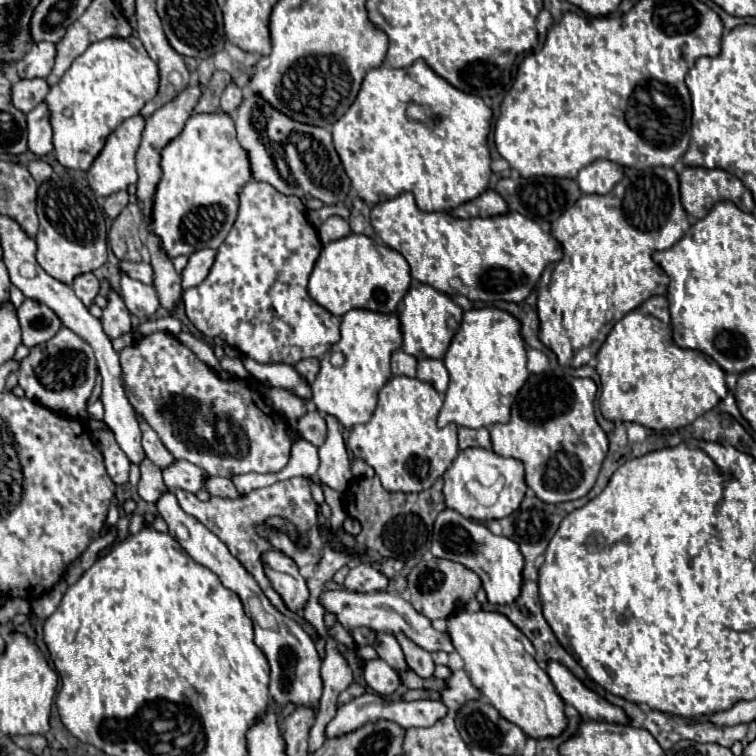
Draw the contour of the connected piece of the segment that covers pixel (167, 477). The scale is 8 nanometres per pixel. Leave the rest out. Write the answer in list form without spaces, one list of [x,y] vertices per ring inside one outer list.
[[[174,460],[170,466],[162,468],[162,476],[168,490],[182,488],[194,494],[202,490],[202,482],[204,482],[204,472],[186,460]]]

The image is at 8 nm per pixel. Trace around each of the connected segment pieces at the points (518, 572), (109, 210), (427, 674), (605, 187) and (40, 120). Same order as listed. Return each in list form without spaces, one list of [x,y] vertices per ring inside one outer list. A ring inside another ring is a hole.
[[[442,510],[434,522],[432,534],[432,554],[436,558],[454,560],[468,570],[476,572],[482,580],[482,588],[486,590],[490,604],[512,604],[522,590],[522,570],[524,570],[524,556],[516,542],[508,540],[506,536],[494,536],[484,524],[464,518],[456,510]]]
[[[116,192],[116,194],[112,194],[110,198],[106,198],[106,202],[104,202],[104,212],[106,212],[110,218],[116,218],[126,204],[128,204],[128,192]]]
[[[398,634],[396,640],[398,640],[398,644],[400,644],[402,650],[404,650],[404,658],[406,658],[408,668],[414,670],[420,678],[426,678],[426,680],[432,678],[432,674],[434,674],[432,656],[430,656],[426,650],[418,648],[414,642],[410,642],[404,634]]]
[[[596,160],[578,174],[578,186],[584,194],[608,194],[624,178],[624,166],[610,160]]]
[[[38,104],[32,112],[28,112],[28,150],[38,158],[44,158],[52,152],[52,130],[48,122],[46,104]]]

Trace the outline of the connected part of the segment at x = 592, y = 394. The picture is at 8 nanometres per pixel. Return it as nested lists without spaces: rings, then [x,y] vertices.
[[[532,374],[516,396],[510,422],[494,424],[490,428],[494,452],[524,462],[528,486],[546,504],[578,500],[586,496],[596,482],[602,460],[608,452],[608,438],[596,422],[594,398],[596,398],[596,384],[590,378],[574,378],[574,376],[558,378],[554,374]]]

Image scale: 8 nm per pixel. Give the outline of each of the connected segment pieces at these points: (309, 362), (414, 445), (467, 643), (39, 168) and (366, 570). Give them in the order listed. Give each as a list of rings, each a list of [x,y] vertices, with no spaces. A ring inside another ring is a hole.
[[[306,358],[306,360],[298,362],[294,368],[296,368],[298,374],[310,384],[310,382],[314,382],[314,378],[316,378],[316,374],[318,374],[318,370],[320,370],[320,362],[318,362],[316,358]]]
[[[394,376],[390,378],[384,388],[380,390],[378,406],[372,414],[372,418],[366,424],[356,424],[348,438],[348,448],[354,452],[356,458],[362,458],[366,464],[370,464],[382,486],[388,492],[422,492],[428,490],[454,462],[458,456],[458,428],[456,424],[448,424],[444,430],[436,426],[436,416],[442,408],[442,396],[430,386],[428,382],[422,382],[418,378],[410,376]]]
[[[460,610],[454,618],[446,620],[446,632],[452,638],[456,652],[464,660],[464,670],[470,674],[472,684],[486,696],[486,700],[500,712],[502,718],[516,724],[528,738],[542,740],[542,738],[558,738],[568,728],[568,716],[564,712],[564,700],[556,692],[554,684],[550,682],[548,674],[536,664],[534,660],[534,646],[532,642],[502,614],[498,612],[466,612]]]
[[[34,160],[34,162],[30,162],[30,164],[28,164],[28,170],[30,170],[32,178],[34,178],[38,184],[46,182],[46,180],[52,176],[52,168],[50,168],[44,160]]]
[[[360,562],[354,568],[350,568],[344,586],[352,592],[376,592],[376,590],[386,590],[388,578],[374,564]]]

